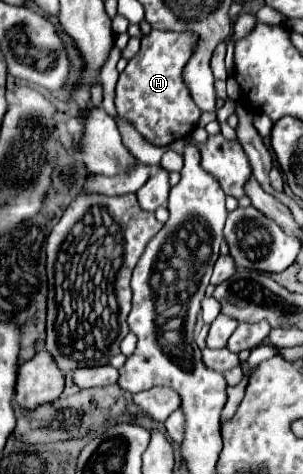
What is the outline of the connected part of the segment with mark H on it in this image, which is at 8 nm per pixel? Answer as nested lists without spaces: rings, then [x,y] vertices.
[[[153,29],[141,39],[139,53],[127,63],[125,71],[117,81],[117,115],[127,119],[145,141],[157,147],[165,147],[185,135],[189,135],[199,121],[199,107],[189,95],[189,89],[183,83],[181,71],[193,53],[197,35],[193,33],[173,33]]]

